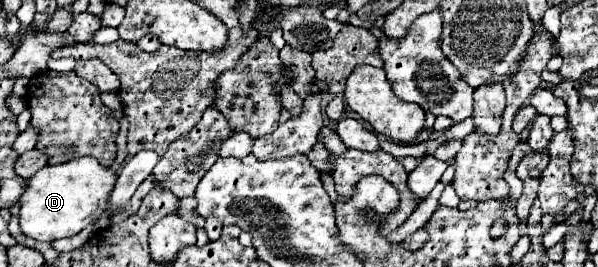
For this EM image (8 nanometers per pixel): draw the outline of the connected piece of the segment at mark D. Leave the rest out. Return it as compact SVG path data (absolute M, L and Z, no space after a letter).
M82 156L68 160L64 164L54 164L54 166L44 166L40 172L36 172L30 178L30 184L26 192L20 198L20 228L28 238L34 240L44 240L44 242L54 242L58 238L70 238L78 234L82 228L88 224L94 224L100 214L106 210L106 202L116 186L116 172L112 172L108 166L102 166L96 158L92 156Z

